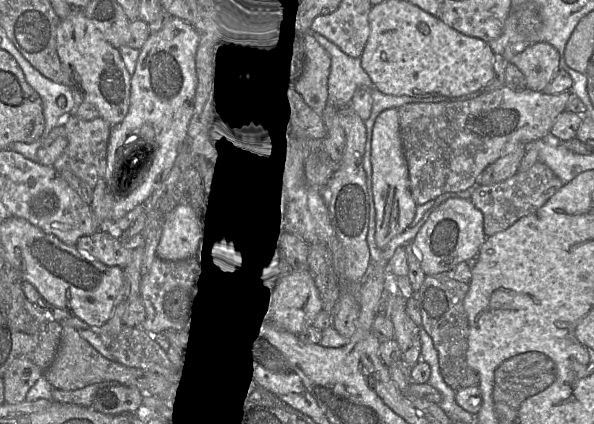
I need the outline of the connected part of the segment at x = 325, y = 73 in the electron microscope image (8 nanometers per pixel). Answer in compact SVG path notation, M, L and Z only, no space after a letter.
M313 31L306 35L308 68L297 79L298 85L317 113L322 113L328 100L328 79L331 71L331 56L315 37Z

